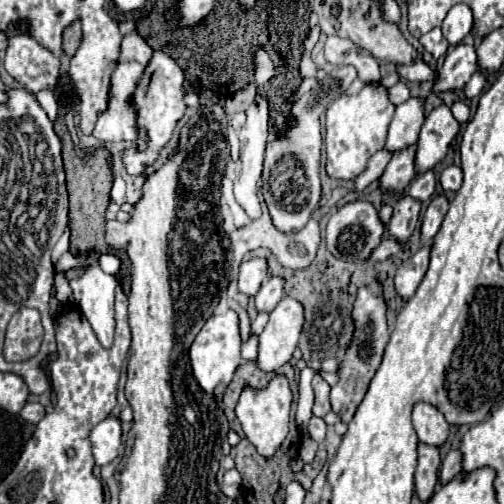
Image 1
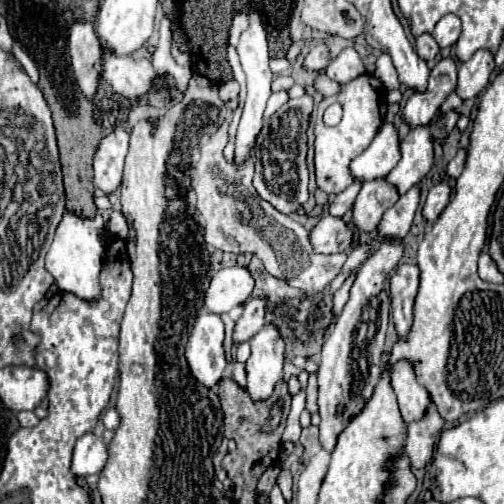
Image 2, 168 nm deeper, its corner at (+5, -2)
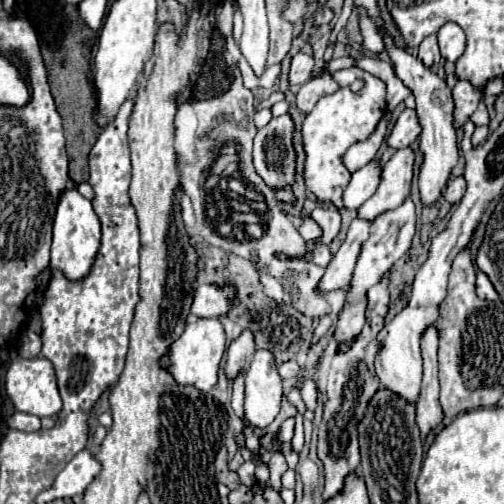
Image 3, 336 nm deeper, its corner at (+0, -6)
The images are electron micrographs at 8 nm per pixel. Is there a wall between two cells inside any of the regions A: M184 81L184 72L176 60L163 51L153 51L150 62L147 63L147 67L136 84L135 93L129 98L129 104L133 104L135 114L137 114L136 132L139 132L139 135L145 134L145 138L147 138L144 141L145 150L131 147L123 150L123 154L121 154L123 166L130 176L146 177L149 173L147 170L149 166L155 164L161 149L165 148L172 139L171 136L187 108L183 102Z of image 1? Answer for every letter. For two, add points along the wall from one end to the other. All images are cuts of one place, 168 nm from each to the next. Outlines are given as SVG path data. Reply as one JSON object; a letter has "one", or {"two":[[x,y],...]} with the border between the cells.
{"A":"one"}

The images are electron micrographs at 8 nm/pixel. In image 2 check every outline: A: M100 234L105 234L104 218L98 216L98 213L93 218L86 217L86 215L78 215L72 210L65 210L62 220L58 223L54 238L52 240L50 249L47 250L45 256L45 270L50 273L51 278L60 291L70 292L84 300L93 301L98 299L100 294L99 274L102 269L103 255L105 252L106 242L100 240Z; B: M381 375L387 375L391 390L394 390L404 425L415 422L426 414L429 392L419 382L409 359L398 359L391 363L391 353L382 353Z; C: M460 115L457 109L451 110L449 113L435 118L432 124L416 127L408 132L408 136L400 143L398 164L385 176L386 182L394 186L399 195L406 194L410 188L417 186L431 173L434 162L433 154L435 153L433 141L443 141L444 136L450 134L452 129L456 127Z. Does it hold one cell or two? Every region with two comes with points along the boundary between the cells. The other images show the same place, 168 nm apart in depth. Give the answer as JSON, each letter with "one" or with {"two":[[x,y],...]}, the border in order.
{"A":"one","B":"one","C":"one"}

